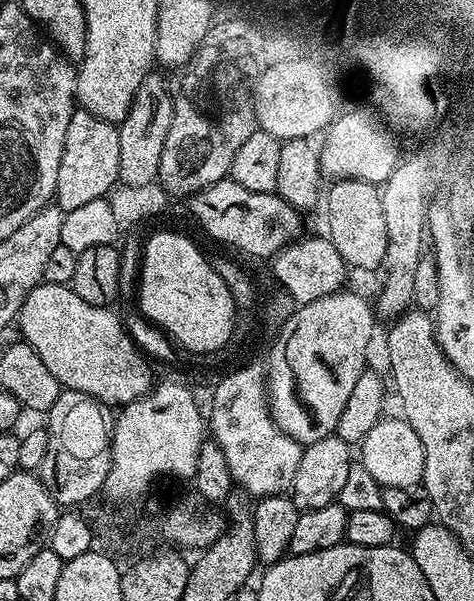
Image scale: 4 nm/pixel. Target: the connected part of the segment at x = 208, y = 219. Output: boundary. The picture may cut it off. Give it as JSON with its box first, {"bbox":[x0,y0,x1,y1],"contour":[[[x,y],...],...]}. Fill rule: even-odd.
{"bbox":[189,179,303,259],"contour":[[[229,179],[217,181],[189,198],[190,213],[214,241],[231,245],[250,257],[272,259],[286,246],[299,240],[303,214],[293,209],[277,192],[257,193]]]}

